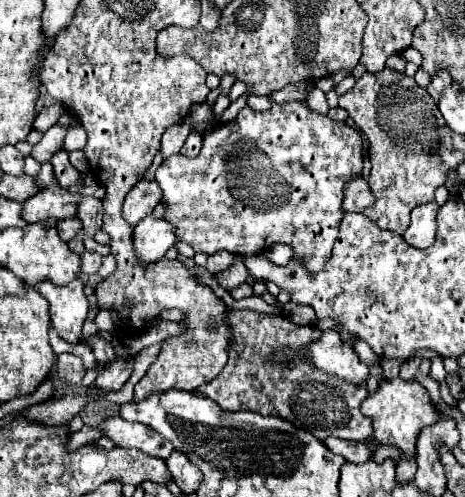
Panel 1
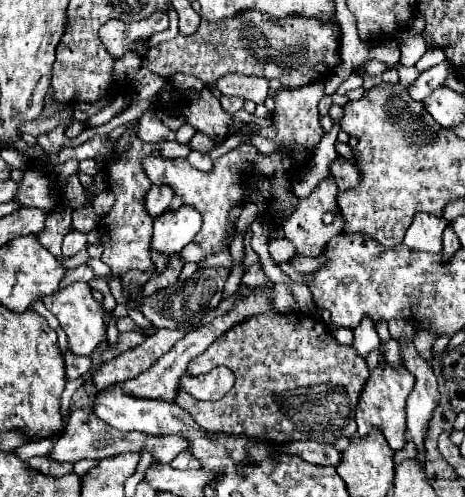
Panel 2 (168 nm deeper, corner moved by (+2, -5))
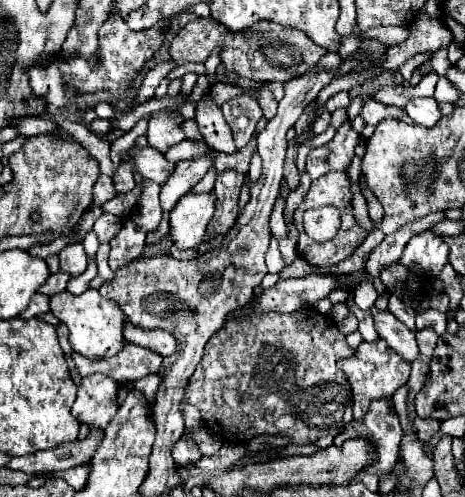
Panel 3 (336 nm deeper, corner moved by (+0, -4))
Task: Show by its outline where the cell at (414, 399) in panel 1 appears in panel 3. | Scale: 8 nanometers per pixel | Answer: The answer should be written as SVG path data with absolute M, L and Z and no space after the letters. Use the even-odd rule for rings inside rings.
M377 340L377 342L361 342L359 348L355 350L355 354L351 358L343 358L337 362L337 368L341 368L341 372L345 374L345 378L351 384L353 390L353 416L357 420L361 420L365 416L365 410L369 408L371 400L383 398L383 396L393 396L397 388L405 386L409 372L411 372L411 364L405 362L395 350L389 348L389 344L385 340Z

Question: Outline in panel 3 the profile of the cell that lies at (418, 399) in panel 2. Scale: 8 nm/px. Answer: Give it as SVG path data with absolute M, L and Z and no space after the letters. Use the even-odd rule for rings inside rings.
M371 308L369 314L373 316L375 322L375 330L379 334L379 338L387 340L387 344L399 354L403 356L407 362L413 362L417 358L417 342L415 342L415 334L403 324L399 322L389 310L379 310L379 308Z

